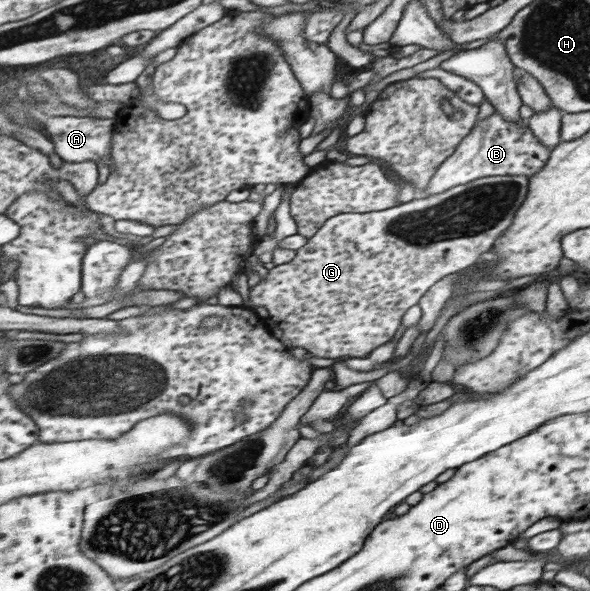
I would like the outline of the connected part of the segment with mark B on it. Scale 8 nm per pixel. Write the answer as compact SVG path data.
M493 112L490 116L477 122L477 126L465 136L464 140L456 147L456 150L436 168L429 181L429 186L423 191L415 193L415 198L429 198L435 194L441 194L449 188L462 185L472 180L486 176L529 176L535 175L541 167L545 166L551 148L545 147L528 128L525 119L509 122L499 112Z

